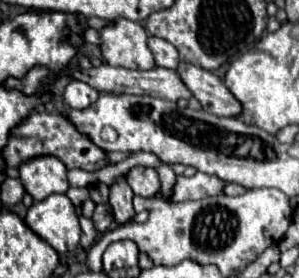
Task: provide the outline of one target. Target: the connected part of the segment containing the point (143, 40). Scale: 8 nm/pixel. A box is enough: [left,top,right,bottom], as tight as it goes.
[101,18,155,70]

